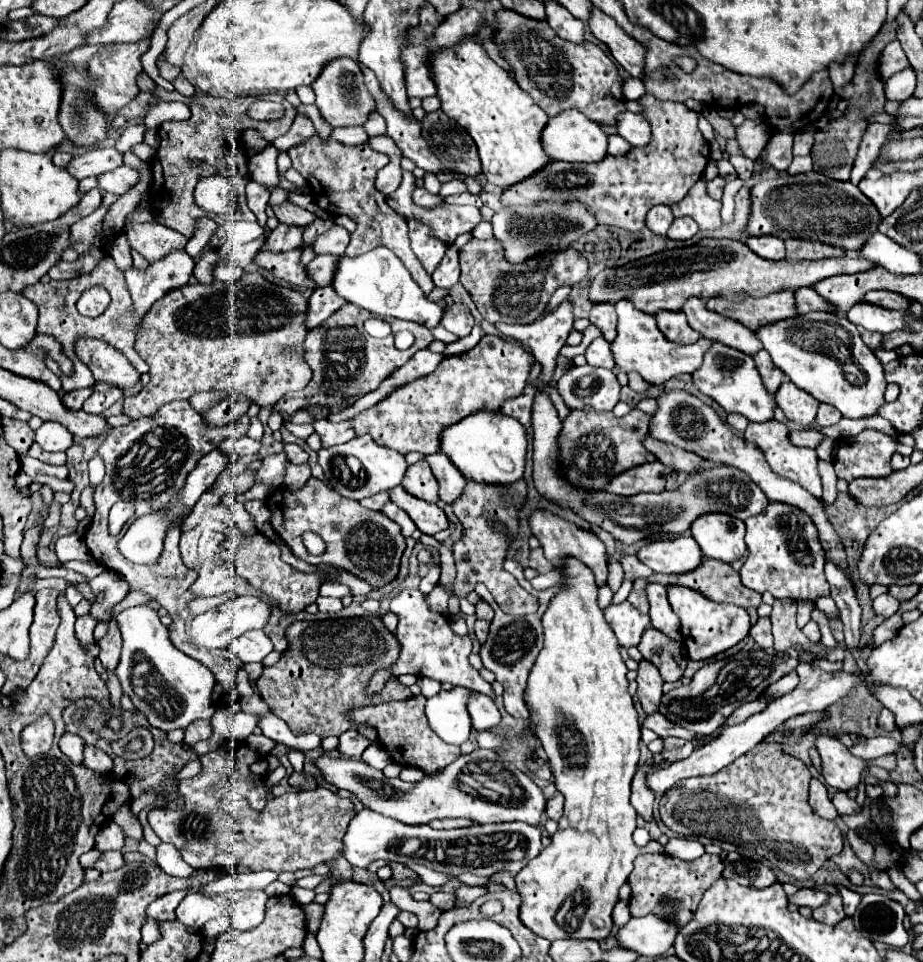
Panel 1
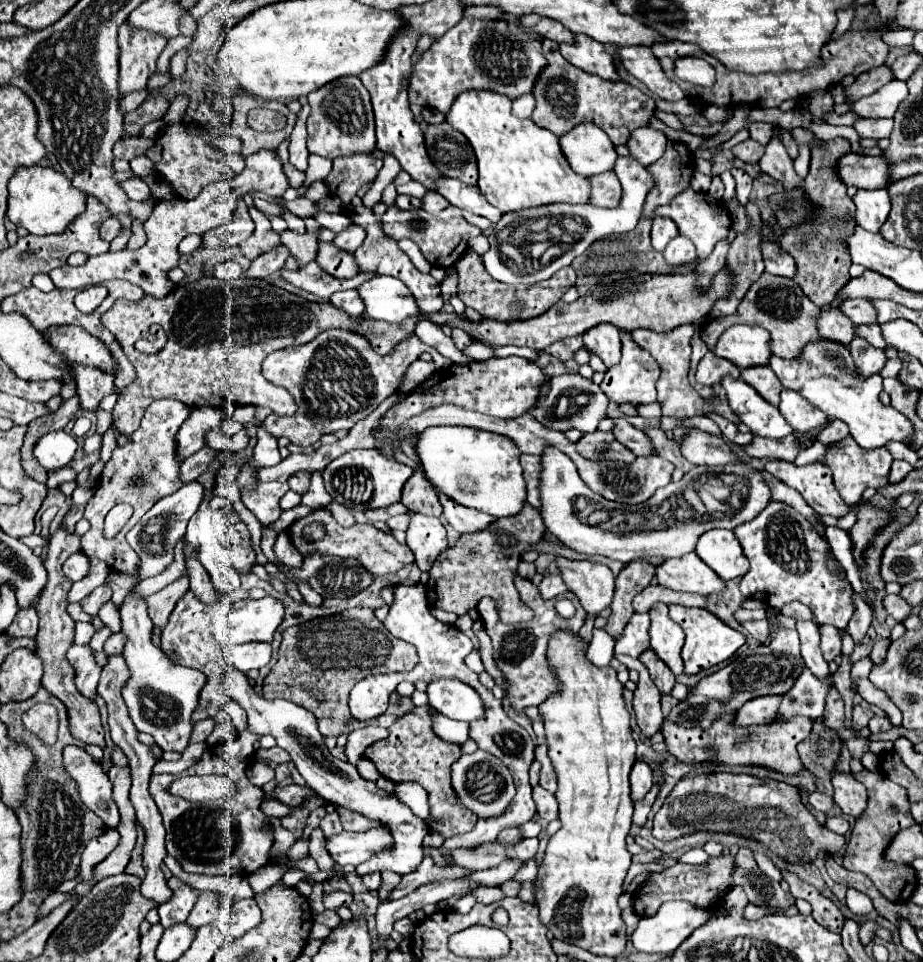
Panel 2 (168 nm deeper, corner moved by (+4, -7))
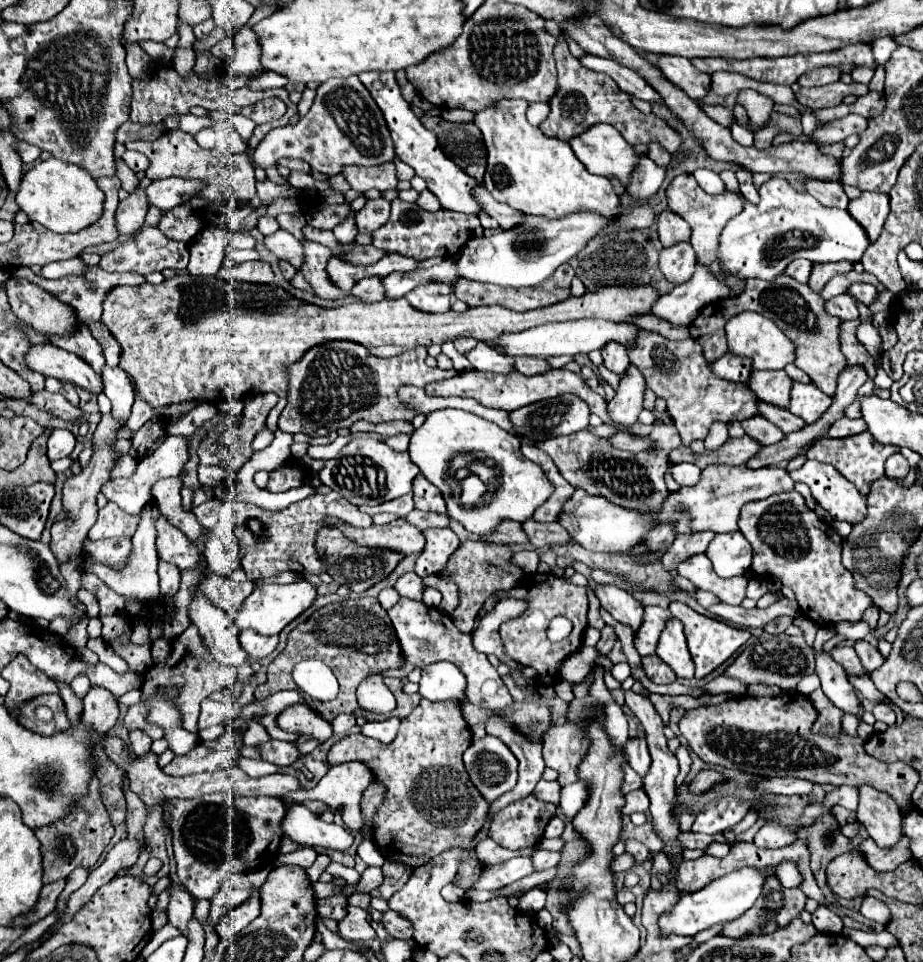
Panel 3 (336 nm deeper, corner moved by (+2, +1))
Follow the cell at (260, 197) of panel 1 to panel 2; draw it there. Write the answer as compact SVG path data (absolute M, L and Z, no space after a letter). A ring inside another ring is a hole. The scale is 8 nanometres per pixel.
M253 206L253 208L249 208L249 214L251 214L253 222L255 222L255 230L247 238L247 258L255 260L257 256L281 246L281 240L279 240L279 234L275 234L271 230L271 224L269 224L267 216L261 210L257 210Z

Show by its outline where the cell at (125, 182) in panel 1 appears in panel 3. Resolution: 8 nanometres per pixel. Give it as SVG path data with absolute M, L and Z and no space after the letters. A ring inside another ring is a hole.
M163 178L163 180L153 180L145 188L145 194L147 194L147 200L151 206L159 208L161 212L167 212L167 210L183 204L191 196L195 196L199 192L199 186L203 186L203 184L183 180L183 178Z

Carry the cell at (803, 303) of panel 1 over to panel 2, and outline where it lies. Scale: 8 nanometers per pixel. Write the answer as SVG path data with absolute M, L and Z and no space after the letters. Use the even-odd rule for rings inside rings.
M823 310L821 316L817 318L819 324L819 334L825 340L831 342L841 342L843 346L849 346L853 340L853 324L849 322L849 318L845 318L841 314L841 310Z

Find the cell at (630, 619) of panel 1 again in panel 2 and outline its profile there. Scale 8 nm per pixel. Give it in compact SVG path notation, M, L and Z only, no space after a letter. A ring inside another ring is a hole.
M635 612L629 624L625 626L621 638L615 642L615 654L639 658L645 650L649 650L649 622L649 614Z

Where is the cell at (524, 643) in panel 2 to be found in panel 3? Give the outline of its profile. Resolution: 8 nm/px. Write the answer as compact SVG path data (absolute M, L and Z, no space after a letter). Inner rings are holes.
M525 574L515 588L511 590L499 590L493 592L483 608L485 610L493 610L495 602L503 600L503 598L517 598L517 600L525 600L527 602L527 610L517 616L511 618L507 622L501 624L501 638L503 638L503 648L505 654L515 660L521 666L529 666L533 670L537 670L537 678L535 682L539 686L555 686L559 682L559 666L567 660L567 656L571 656L573 652L579 650L581 642L583 642L583 632L587 628L587 608L589 608L589 598L587 598L587 588L585 586L575 586L569 582L563 582L559 576L555 574ZM563 614L573 622L573 630L567 638L563 638L561 642L551 642L547 638L547 626L551 622L553 616Z

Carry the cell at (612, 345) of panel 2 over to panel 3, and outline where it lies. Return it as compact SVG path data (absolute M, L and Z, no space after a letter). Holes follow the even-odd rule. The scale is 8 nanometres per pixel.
M607 342L607 344L601 348L601 354L603 354L605 366L607 366L611 372L615 372L617 376L621 376L623 370L629 366L627 352L625 352L625 348L623 348L619 342Z

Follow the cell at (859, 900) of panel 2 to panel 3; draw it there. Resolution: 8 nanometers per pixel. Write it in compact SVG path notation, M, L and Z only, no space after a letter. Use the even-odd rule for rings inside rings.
M865 896L865 898L863 898L859 912L861 912L865 918L875 920L875 922L881 922L881 924L885 924L887 918L889 918L889 910L887 910L887 906L885 906L881 900L871 898L871 896Z

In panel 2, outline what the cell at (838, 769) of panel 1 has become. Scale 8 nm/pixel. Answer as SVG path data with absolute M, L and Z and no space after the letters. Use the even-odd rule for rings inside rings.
M837 774L833 776L835 788L835 804L843 810L843 814L859 818L867 806L867 790L861 782L857 782L851 774Z

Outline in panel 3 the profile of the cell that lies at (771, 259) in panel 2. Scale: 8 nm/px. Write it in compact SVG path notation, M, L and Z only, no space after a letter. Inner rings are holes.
M793 260L787 268L785 268L785 274L787 276L791 276L791 278L795 278L797 282L803 282L803 284L807 284L807 280L809 280L809 272L811 272L811 262L807 262L807 260Z

